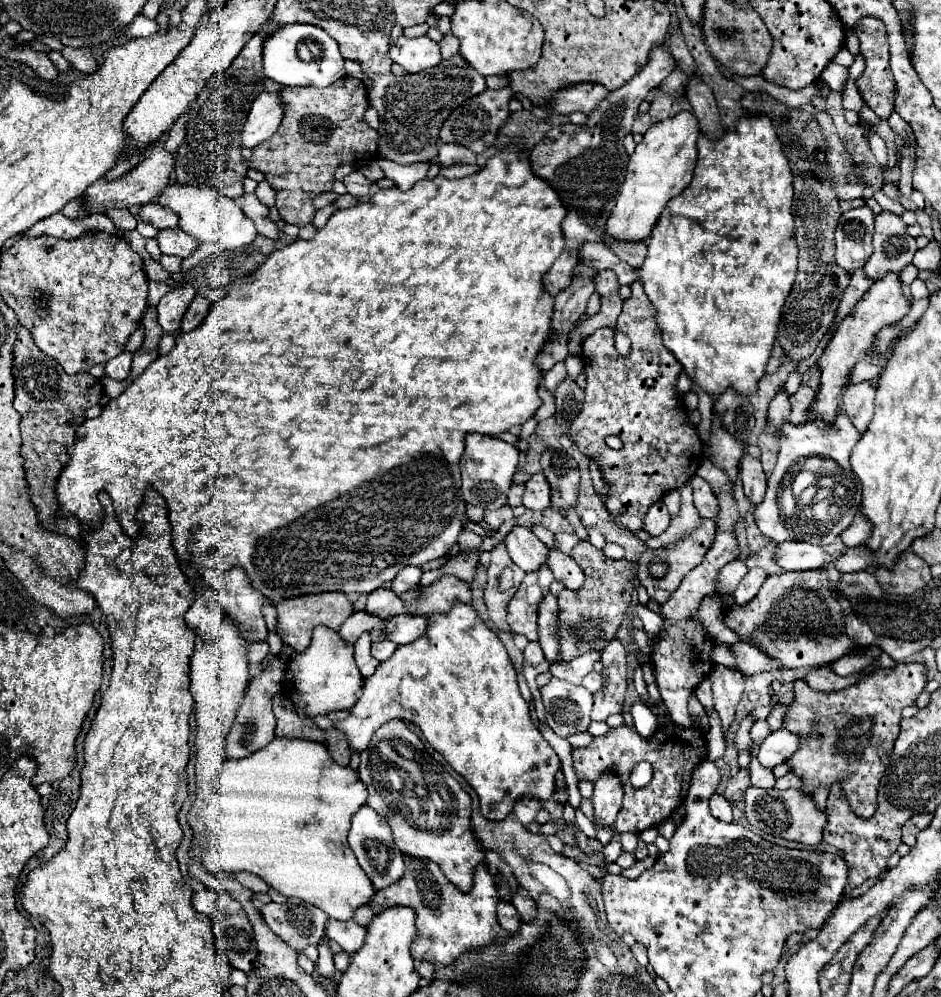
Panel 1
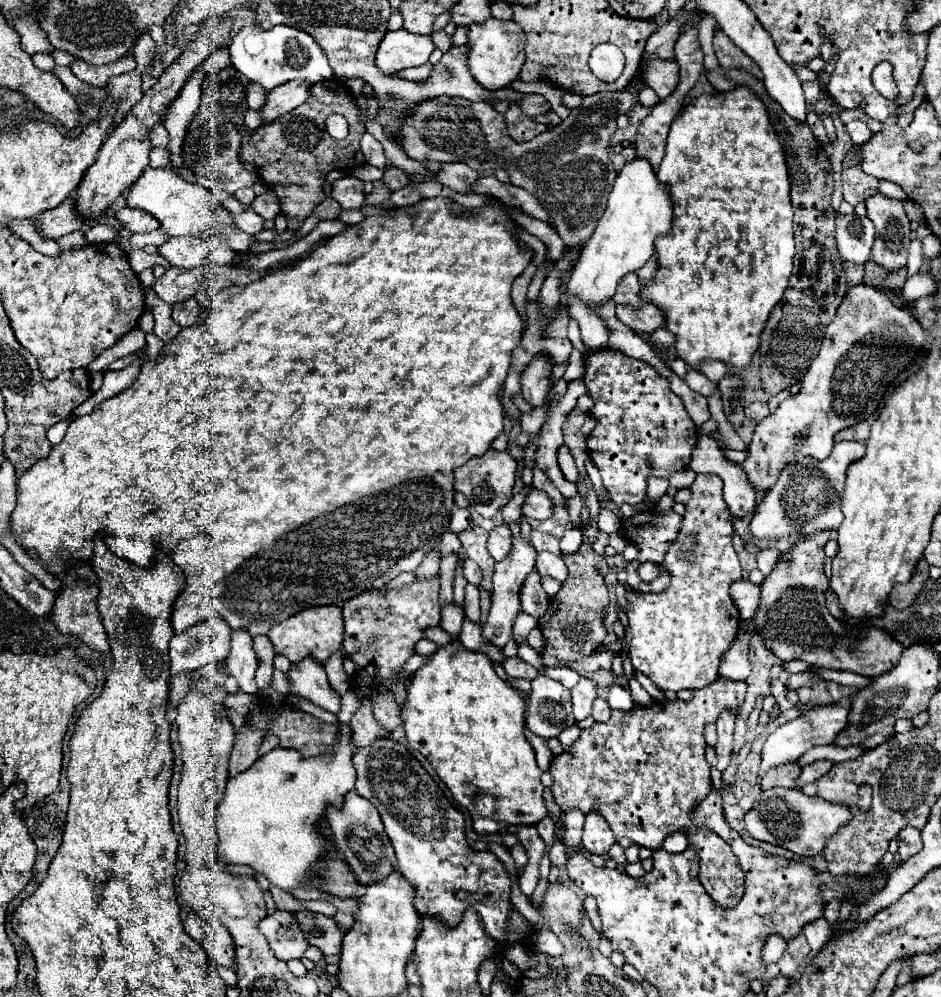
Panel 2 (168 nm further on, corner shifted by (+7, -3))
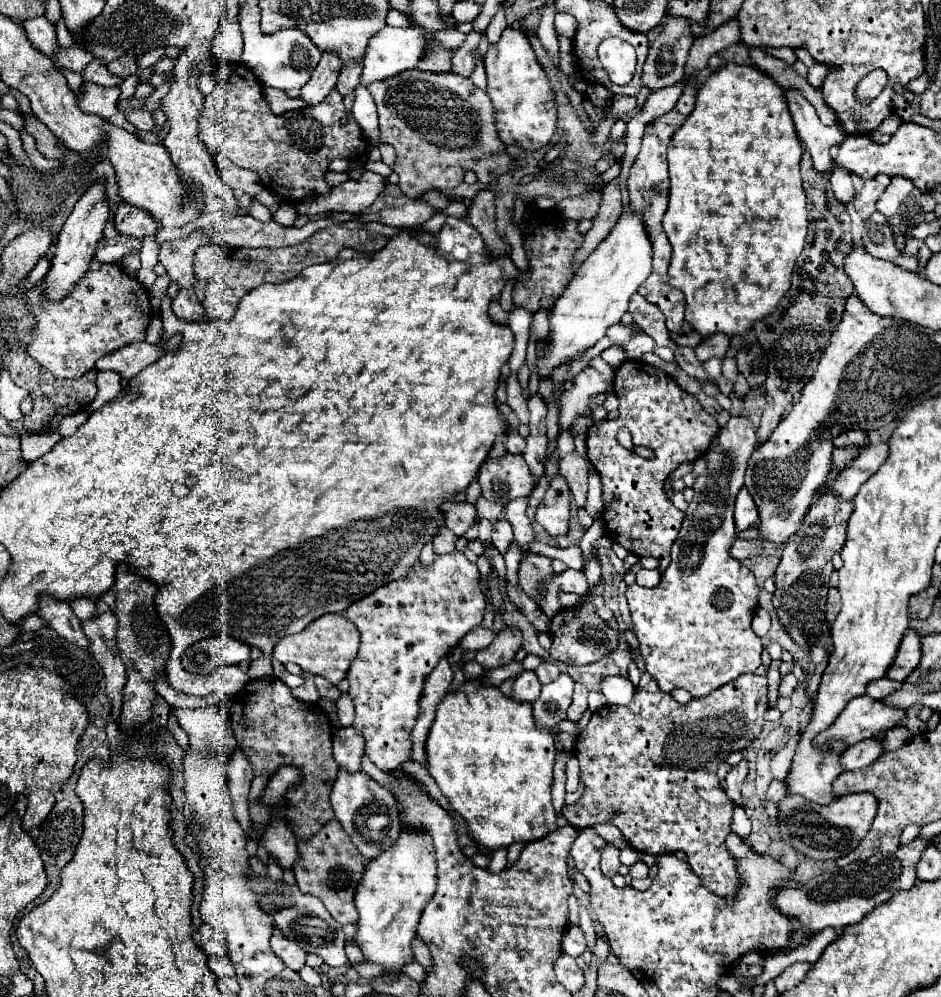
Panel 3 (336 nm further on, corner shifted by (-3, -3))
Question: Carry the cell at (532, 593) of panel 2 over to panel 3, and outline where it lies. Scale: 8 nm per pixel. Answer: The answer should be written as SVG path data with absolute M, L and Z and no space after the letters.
M526 556L522 558L520 566L518 566L518 584L522 586L522 590L530 596L530 592L534 592L534 584L538 584L538 580L544 580L546 576L552 576L552 560L546 556Z

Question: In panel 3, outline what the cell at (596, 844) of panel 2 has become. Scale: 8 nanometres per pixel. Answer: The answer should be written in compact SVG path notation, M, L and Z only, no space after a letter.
M608 844L602 852L602 860L600 860L600 870L606 878L614 878L618 874L618 866L620 866L620 860L618 860L618 848L614 844Z

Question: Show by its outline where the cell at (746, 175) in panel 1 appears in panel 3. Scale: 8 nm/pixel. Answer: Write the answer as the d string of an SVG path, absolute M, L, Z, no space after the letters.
M726 62L718 72L710 74L700 90L696 92L696 106L692 114L684 120L684 124L674 132L672 142L668 146L668 168L670 168L670 200L668 210L664 214L664 232L672 242L672 262L668 270L670 286L678 288L686 296L686 320L692 324L696 332L702 336L710 336L716 332L724 332L728 336L746 334L752 328L754 320L768 316L784 294L790 290L790 278L794 270L794 262L804 248L806 240L806 194L802 190L800 180L800 160L802 160L802 144L798 140L792 114L788 110L788 102L784 90L770 78L766 72L748 64Z

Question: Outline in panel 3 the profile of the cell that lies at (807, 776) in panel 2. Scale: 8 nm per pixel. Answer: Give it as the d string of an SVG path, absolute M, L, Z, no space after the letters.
M868 738L868 740L848 746L848 750L842 756L842 764L846 766L846 770L860 770L860 768L866 768L872 762L876 762L884 752L886 750L882 746L882 740Z

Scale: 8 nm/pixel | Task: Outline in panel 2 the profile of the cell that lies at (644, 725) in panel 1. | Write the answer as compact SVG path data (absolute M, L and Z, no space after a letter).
M612 684L610 692L608 692L608 704L614 710L622 710L622 712L630 712L634 708L634 700L630 696L630 690L622 688L620 684Z

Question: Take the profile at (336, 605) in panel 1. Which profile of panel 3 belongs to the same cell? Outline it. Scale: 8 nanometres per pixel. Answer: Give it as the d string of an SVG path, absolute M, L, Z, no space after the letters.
M342 614L320 616L318 620L314 620L314 624L310 624L310 628L306 628L306 632L298 632L294 636L288 636L286 640L280 640L270 656L262 656L250 661L247 675L250 680L272 676L271 660L276 658L282 664L286 664L286 662L298 664L304 672L310 672L314 676L322 676L336 686L346 676L352 660L356 658L358 644L360 644L360 632L354 628L354 624L350 624L350 620L344 620Z

